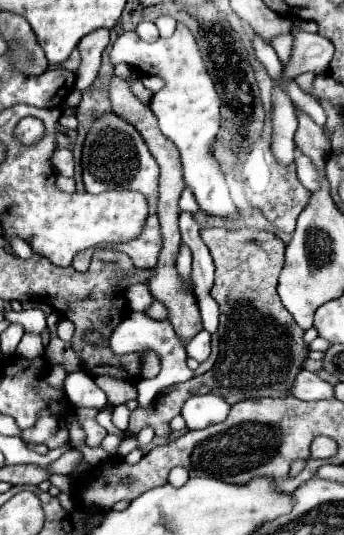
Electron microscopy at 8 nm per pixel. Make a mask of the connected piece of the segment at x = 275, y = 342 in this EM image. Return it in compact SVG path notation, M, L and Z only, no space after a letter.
M205 228L201 230L201 238L215 260L215 300L219 304L221 316L219 316L219 358L211 372L203 376L195 376L185 384L169 386L157 394L157 398L147 408L135 408L131 412L129 420L129 434L139 434L143 426L151 426L157 436L169 436L171 428L169 422L173 416L181 412L181 406L187 402L193 394L217 394L225 398L229 404L249 400L249 398L263 398L263 396L289 396L291 384L295 376L301 372L303 362L307 358L307 346L303 342L303 330L293 322L293 316L285 310L285 306L279 300L277 294L277 278L285 262L285 244L271 232L257 230L257 228L239 228L239 230L227 230L227 228Z

